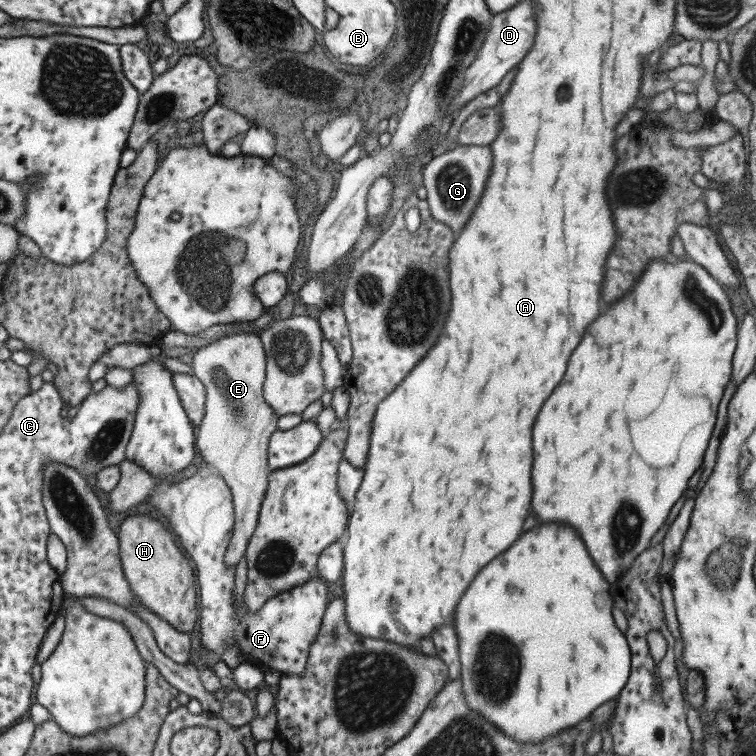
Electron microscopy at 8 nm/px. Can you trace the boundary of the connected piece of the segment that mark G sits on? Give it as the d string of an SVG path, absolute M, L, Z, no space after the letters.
M461 145L455 149L433 157L422 168L423 186L426 190L426 203L433 220L449 226L455 234L473 214L485 183L492 170L491 149L489 145Z

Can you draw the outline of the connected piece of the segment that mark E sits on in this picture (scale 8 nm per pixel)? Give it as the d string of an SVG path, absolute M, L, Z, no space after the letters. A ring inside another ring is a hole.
M233 333L201 343L201 349L193 352L192 358L187 359L194 376L203 384L205 391L203 417L195 428L194 448L199 462L213 467L229 487L234 523L223 563L227 567L236 568L239 559L244 555L249 537L254 532L259 506L267 488L267 476L271 472L267 467L267 440L277 428L277 413L265 403L261 394L266 366L264 350L257 334Z

